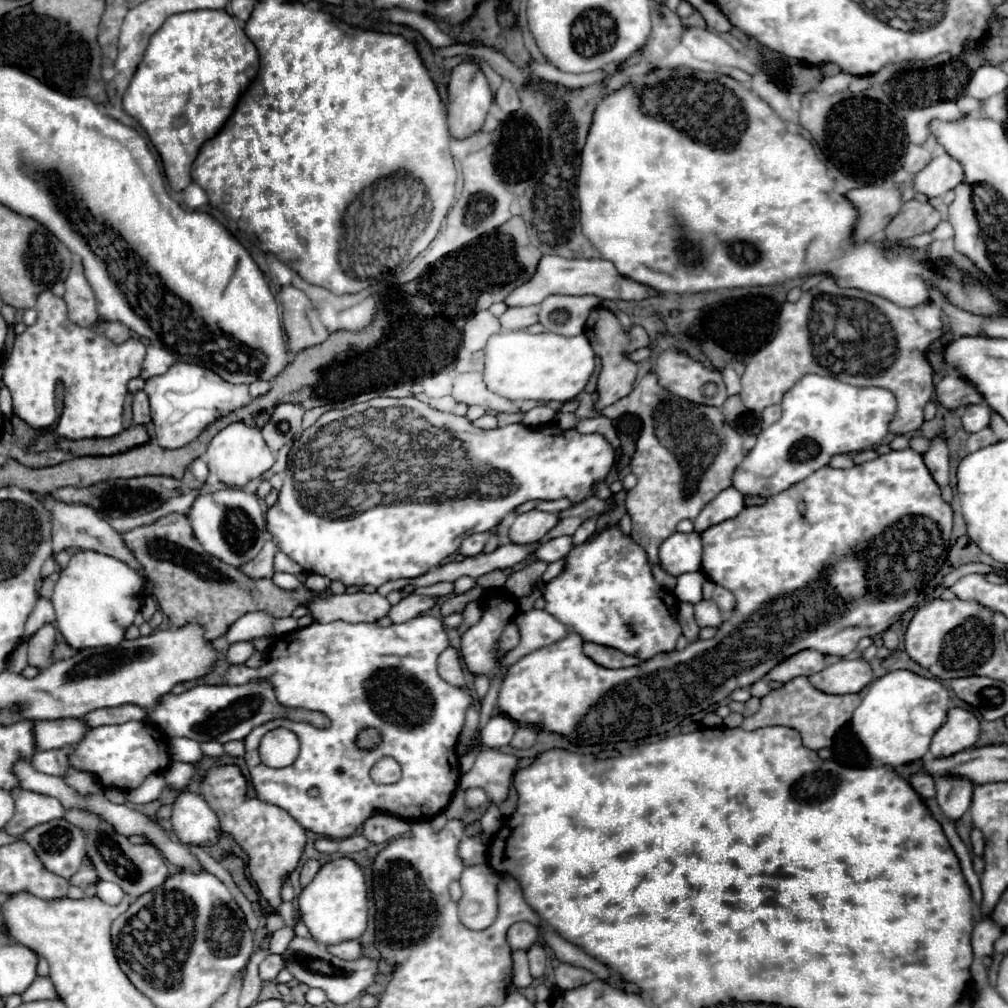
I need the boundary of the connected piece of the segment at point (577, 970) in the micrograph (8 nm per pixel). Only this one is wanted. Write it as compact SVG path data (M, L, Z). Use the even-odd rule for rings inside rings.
M560 963L556 969L554 969L554 977L556 977L556 985L558 989L574 989L574 987L580 987L584 983L590 983L594 981L594 973L590 973L588 969L582 969L582 967L574 967L570 963Z

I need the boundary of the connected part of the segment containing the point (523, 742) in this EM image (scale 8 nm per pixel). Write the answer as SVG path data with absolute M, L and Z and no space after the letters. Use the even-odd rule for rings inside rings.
M518 727L512 745L514 745L514 749L530 749L534 745L534 739L536 739L534 727Z

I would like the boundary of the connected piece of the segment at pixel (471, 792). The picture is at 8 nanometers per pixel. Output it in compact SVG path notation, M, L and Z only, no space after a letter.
M466 789L468 809L478 809L486 801L486 793L482 789Z

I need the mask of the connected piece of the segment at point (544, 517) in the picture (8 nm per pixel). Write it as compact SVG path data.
M528 511L516 517L514 525L510 527L510 539L516 545L532 545L544 539L554 525L558 525L558 513Z

